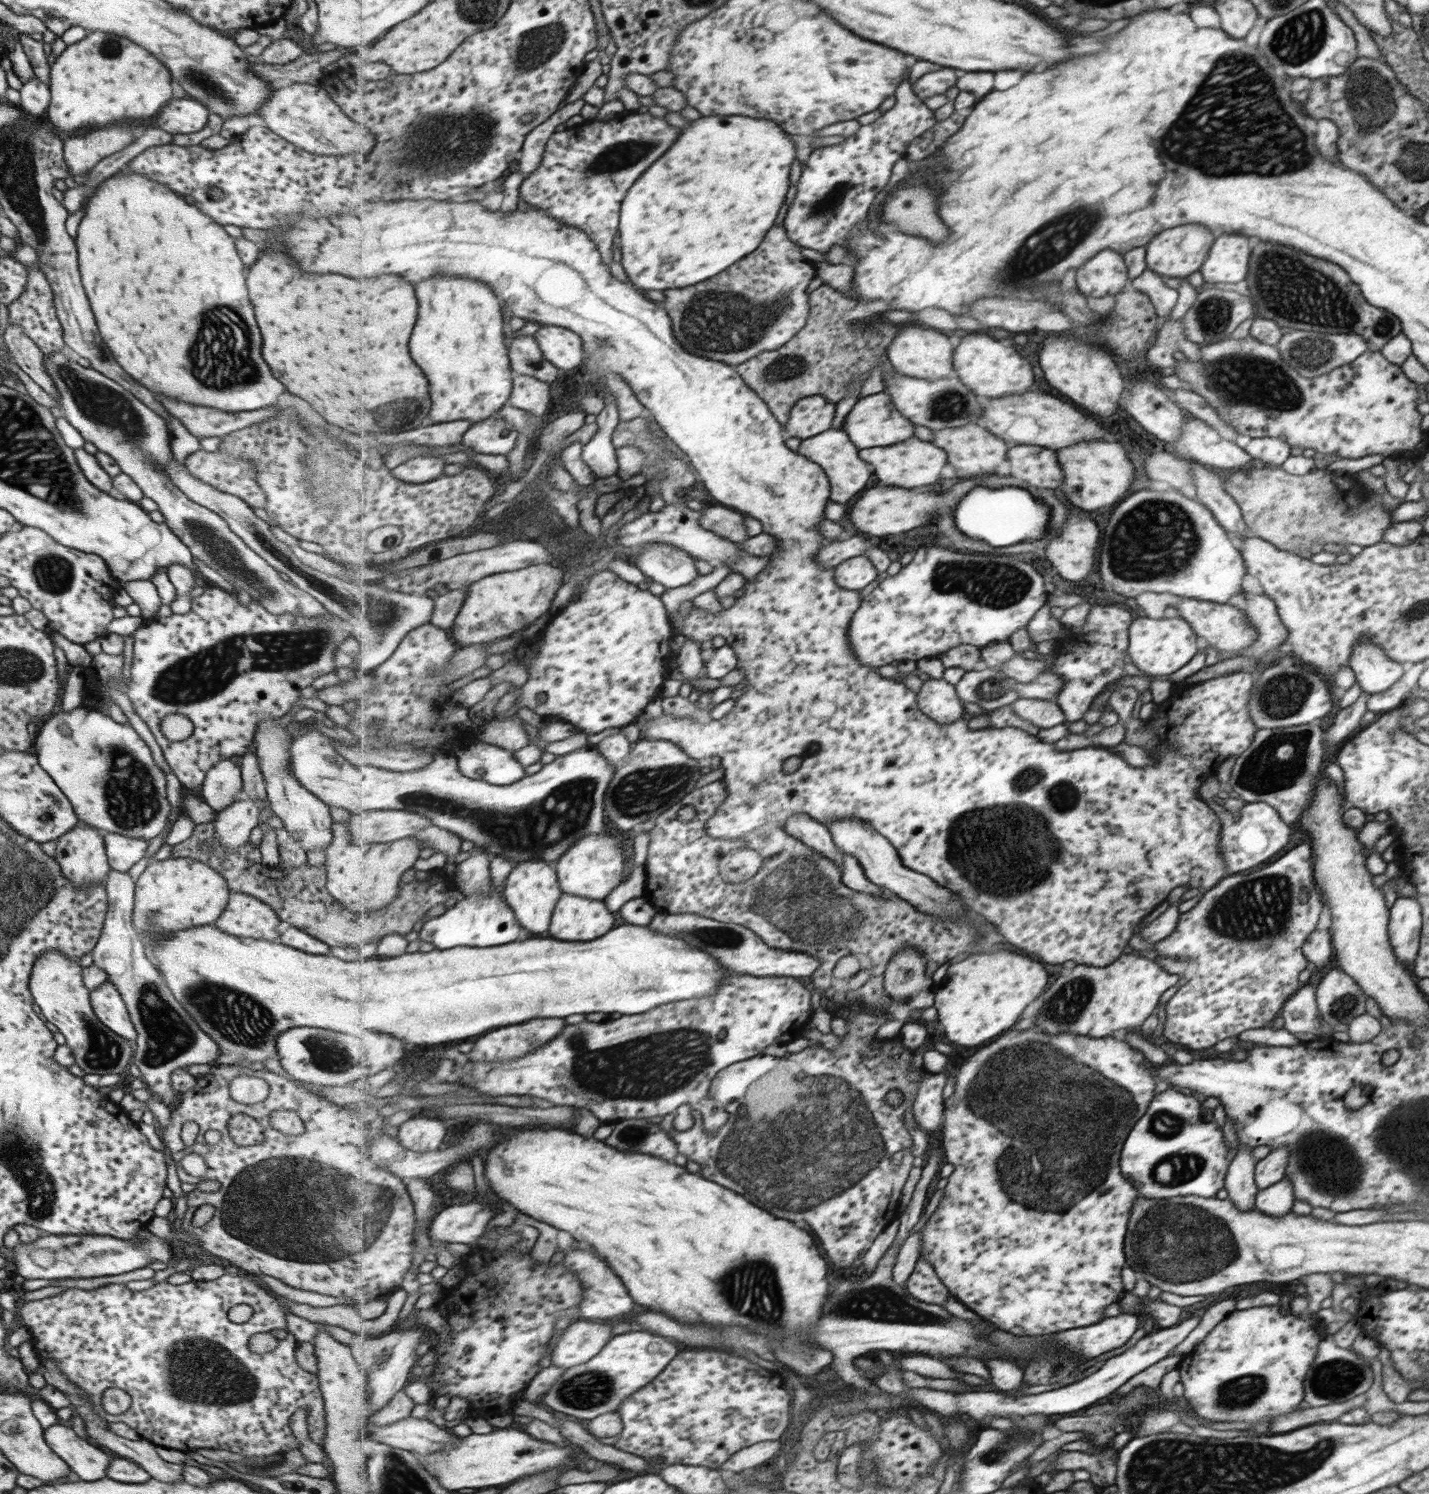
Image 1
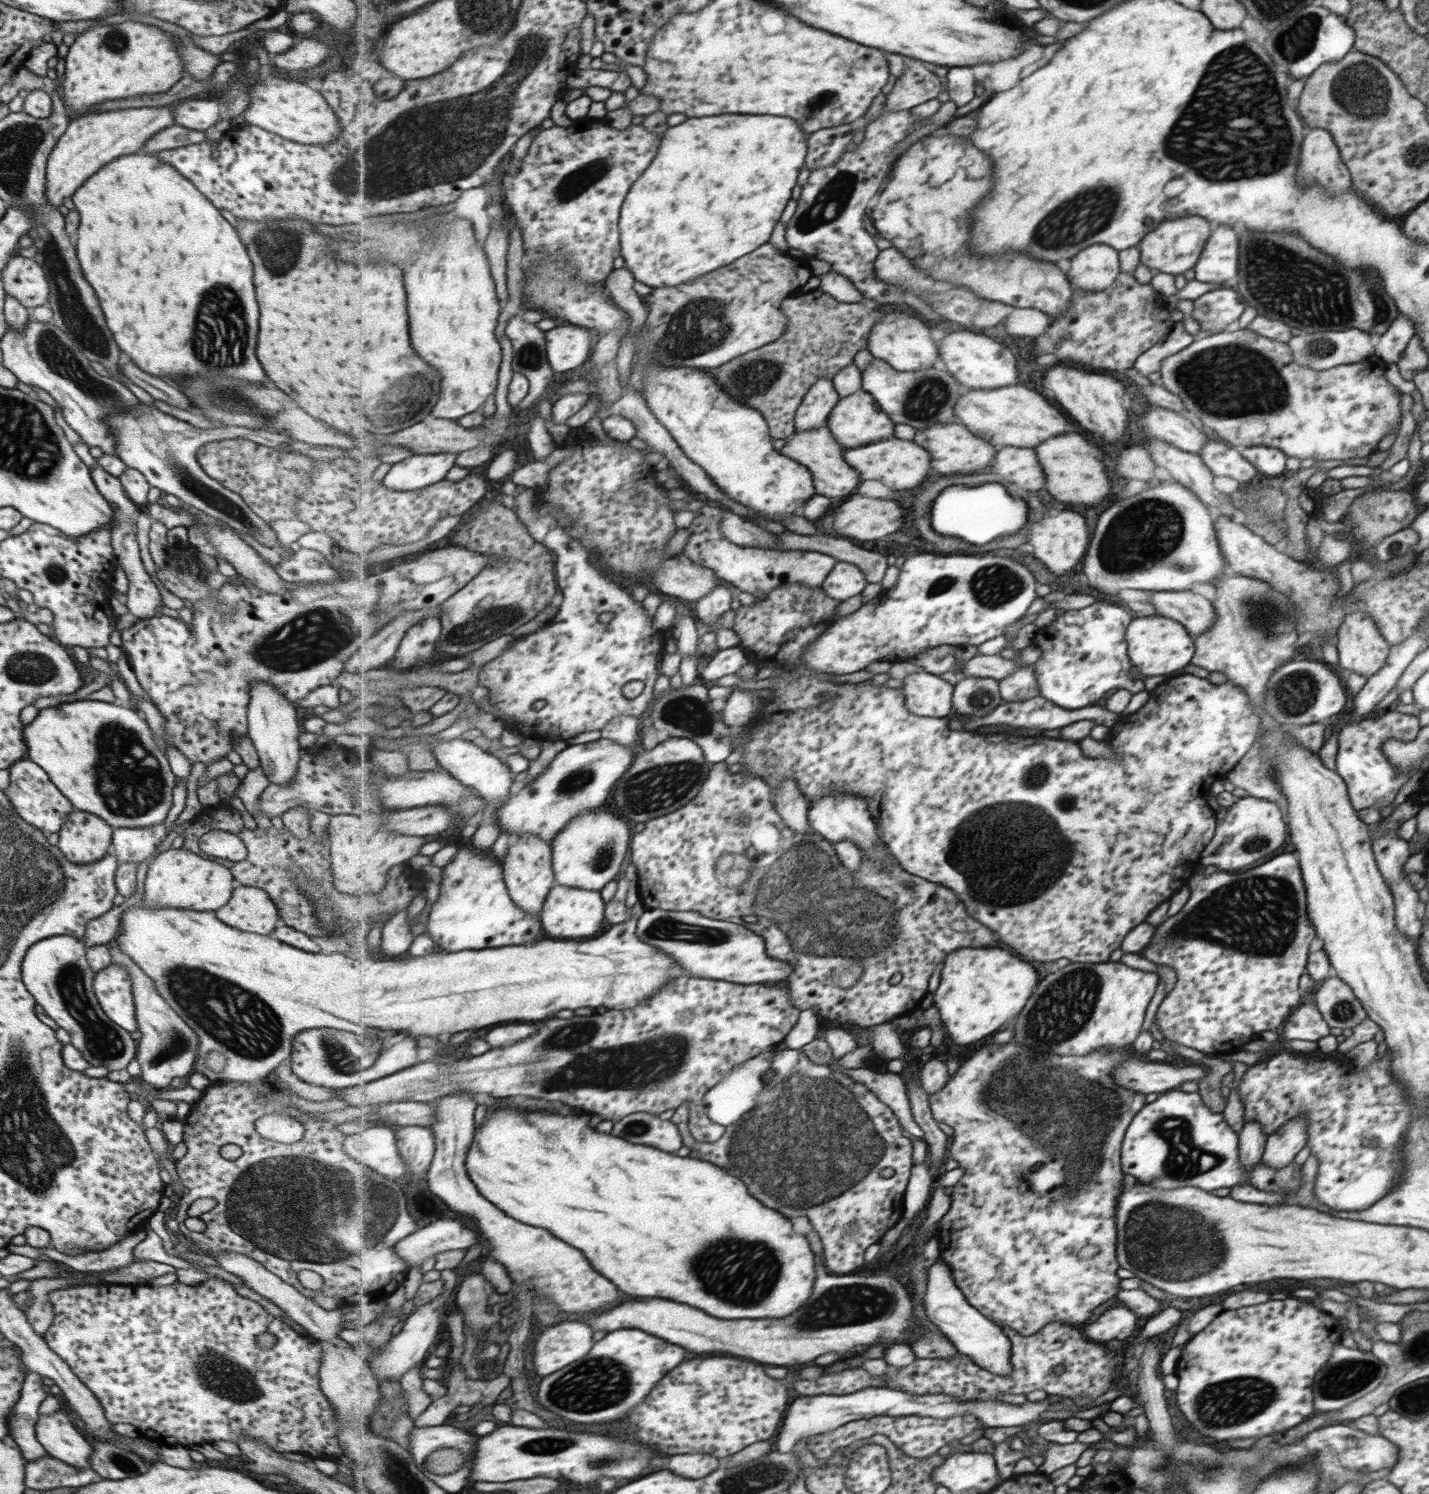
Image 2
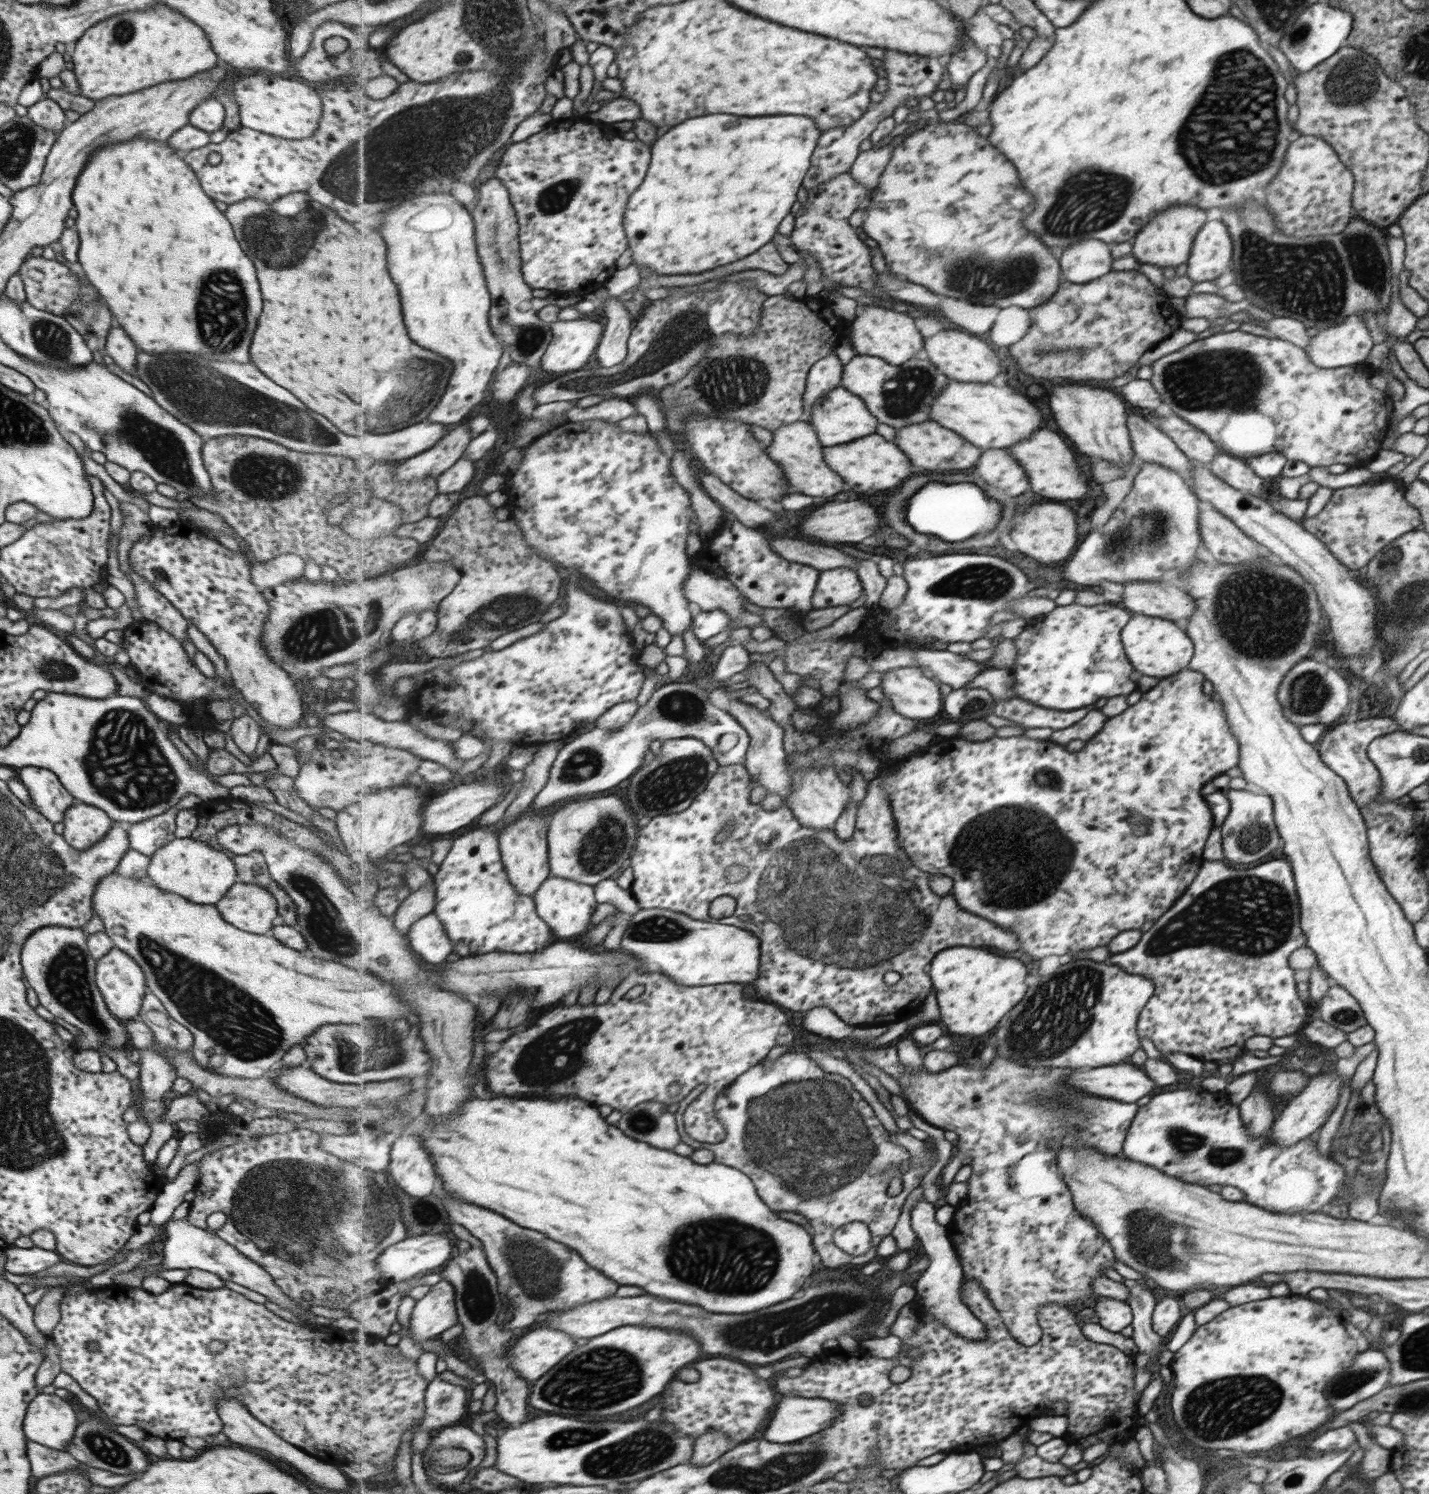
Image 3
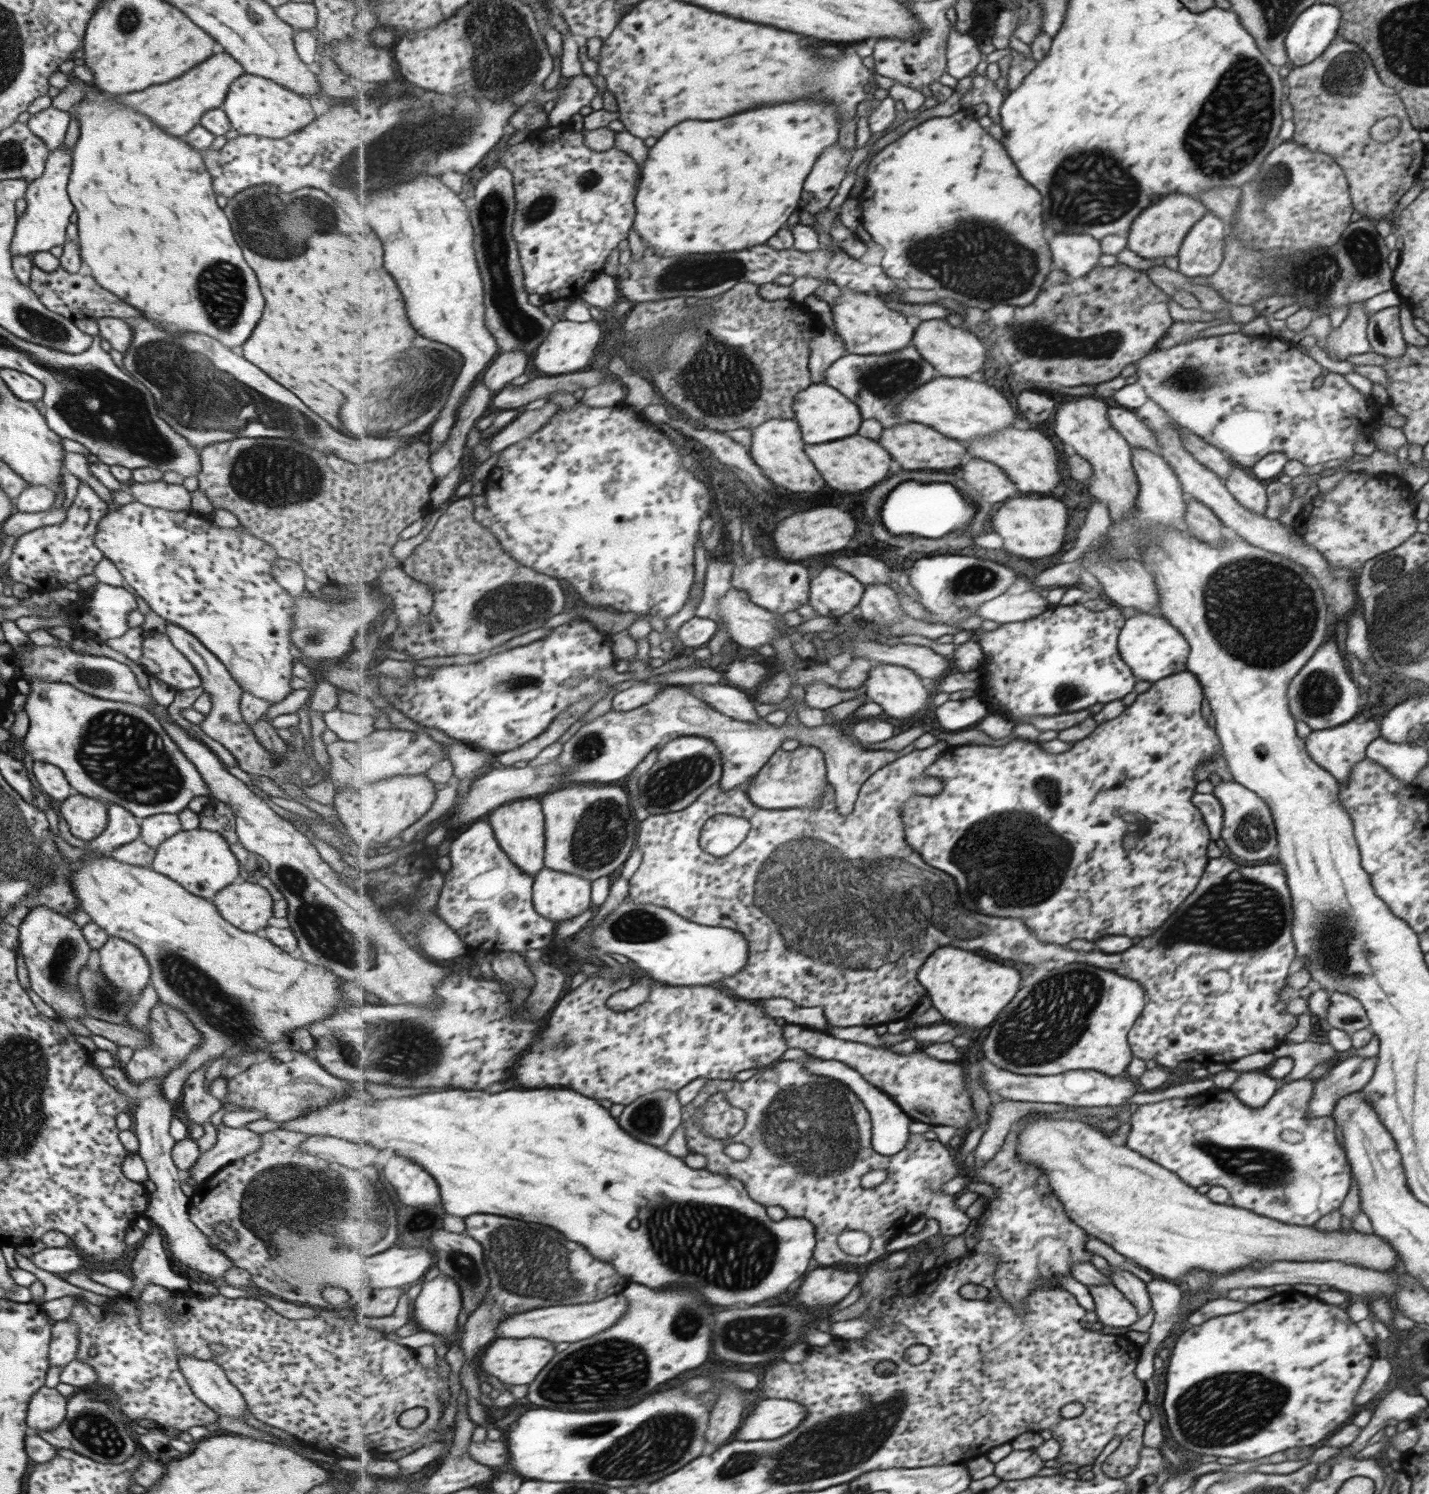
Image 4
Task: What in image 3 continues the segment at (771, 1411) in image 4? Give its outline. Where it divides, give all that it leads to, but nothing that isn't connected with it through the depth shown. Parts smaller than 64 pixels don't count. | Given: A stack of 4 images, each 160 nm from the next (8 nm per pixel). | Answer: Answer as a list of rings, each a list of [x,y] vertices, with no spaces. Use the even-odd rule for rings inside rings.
[[[781,1398],[773,1422],[764,1430],[765,1440],[775,1444],[793,1444],[829,1428],[839,1416],[842,1406],[824,1398]]]

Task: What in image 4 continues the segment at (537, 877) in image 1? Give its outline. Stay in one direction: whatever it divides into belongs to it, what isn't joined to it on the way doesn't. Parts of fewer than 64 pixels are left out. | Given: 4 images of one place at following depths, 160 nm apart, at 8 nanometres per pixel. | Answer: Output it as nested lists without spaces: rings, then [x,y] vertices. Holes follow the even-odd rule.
[[[523,798],[498,806],[485,818],[492,823],[496,839],[522,871],[535,878],[545,868],[546,816],[540,798]]]

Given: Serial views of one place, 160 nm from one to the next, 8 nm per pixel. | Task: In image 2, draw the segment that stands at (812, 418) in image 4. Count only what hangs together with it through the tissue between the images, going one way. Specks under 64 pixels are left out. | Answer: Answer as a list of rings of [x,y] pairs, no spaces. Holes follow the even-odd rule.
[[[862,388],[846,397],[840,397],[840,401],[828,418],[827,426],[836,435],[837,442],[847,449],[869,444],[869,440],[879,442],[883,438],[895,436],[895,424],[893,424],[891,417],[883,412],[883,409],[877,404],[876,398]]]

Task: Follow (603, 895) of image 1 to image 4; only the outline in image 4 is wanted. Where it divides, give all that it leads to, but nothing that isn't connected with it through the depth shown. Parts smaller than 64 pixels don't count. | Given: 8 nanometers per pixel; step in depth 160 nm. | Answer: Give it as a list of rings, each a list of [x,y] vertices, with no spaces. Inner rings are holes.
[[[573,784],[549,792],[541,798],[546,816],[545,867],[569,874],[578,874],[591,882],[603,876],[612,876],[633,852],[637,822],[631,810],[630,794],[621,784]]]

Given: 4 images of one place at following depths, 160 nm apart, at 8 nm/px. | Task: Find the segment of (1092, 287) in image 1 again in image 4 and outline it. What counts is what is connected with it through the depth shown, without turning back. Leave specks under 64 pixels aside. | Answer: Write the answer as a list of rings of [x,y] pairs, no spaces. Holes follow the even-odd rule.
[[[1055,233],[1049,246],[1054,266],[1073,279],[1089,274],[1101,254],[1099,241],[1090,234]]]

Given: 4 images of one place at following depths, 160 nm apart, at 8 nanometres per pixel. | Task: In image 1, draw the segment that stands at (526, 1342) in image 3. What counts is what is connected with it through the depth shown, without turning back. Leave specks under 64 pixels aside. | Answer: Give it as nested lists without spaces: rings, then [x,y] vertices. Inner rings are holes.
[[[571,1322],[557,1337],[557,1348],[550,1354],[552,1364],[565,1369],[588,1363],[611,1341],[613,1332],[607,1324]]]

